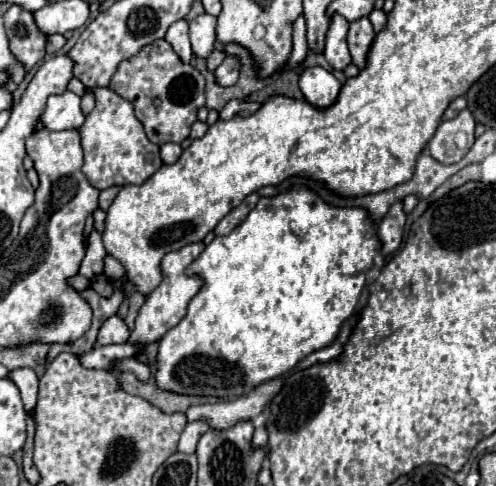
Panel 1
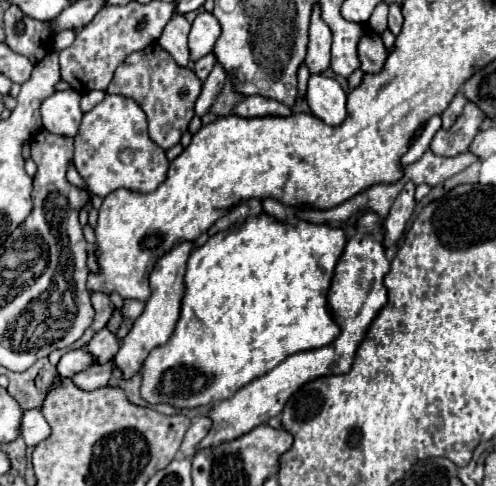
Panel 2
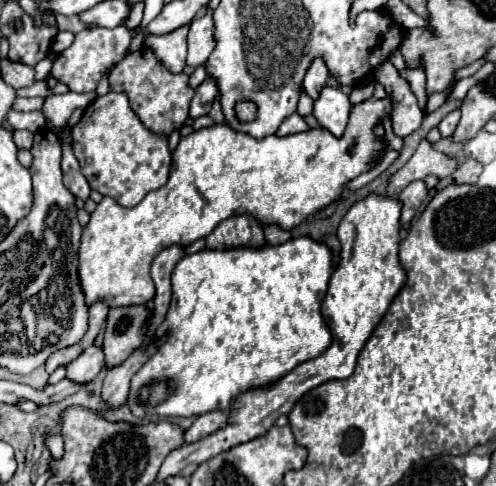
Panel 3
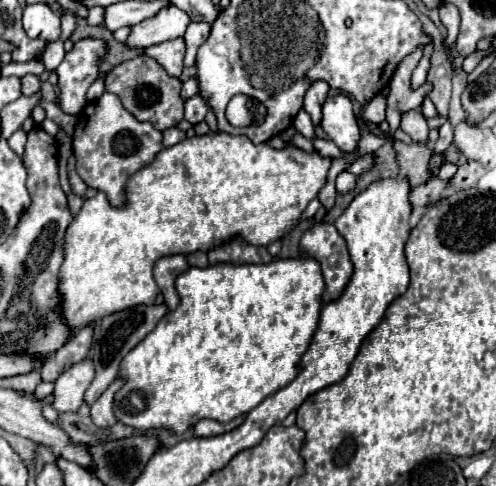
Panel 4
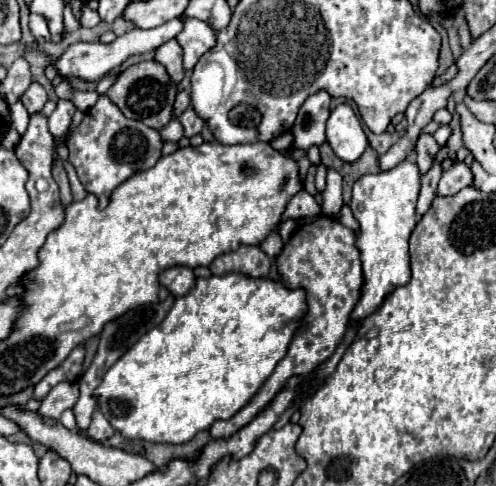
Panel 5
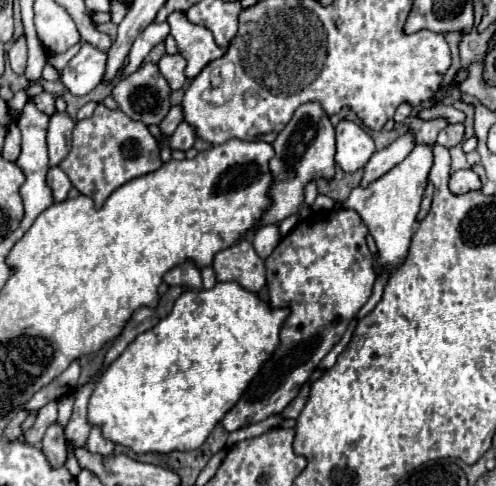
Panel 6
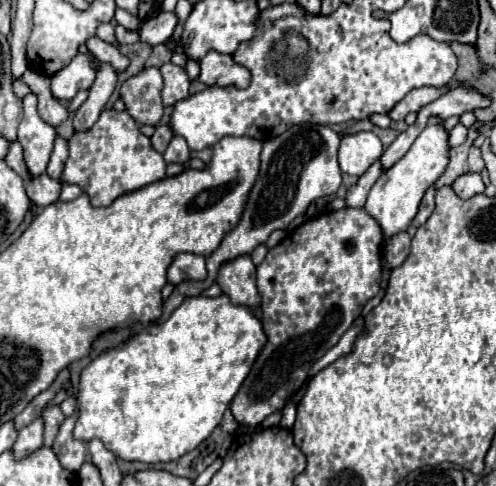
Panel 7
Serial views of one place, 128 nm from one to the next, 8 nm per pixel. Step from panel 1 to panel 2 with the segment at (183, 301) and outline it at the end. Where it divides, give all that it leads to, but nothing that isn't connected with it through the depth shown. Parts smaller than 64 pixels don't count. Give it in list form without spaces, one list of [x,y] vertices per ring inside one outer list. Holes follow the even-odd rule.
[[[182,242],[182,244],[174,246],[170,252],[166,252],[156,262],[154,270],[150,272],[152,296],[148,298],[144,312],[134,320],[132,330],[122,340],[122,346],[120,346],[118,354],[114,356],[114,364],[122,372],[124,380],[130,380],[136,372],[140,372],[142,362],[150,354],[150,350],[166,344],[168,338],[172,336],[176,320],[180,316],[180,300],[182,300],[182,294],[184,294],[184,268],[186,268],[186,260],[188,260],[192,250],[194,250],[192,242]]]

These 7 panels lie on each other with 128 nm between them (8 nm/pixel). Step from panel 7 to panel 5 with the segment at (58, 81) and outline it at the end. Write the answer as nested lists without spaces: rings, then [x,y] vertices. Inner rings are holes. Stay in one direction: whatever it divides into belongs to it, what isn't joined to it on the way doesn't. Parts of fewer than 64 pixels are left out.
[[[176,18],[176,20],[170,20],[168,24],[162,24],[162,26],[152,28],[152,30],[136,28],[132,32],[124,34],[122,38],[116,38],[110,44],[102,44],[102,42],[80,42],[80,44],[74,44],[58,58],[58,72],[62,76],[74,76],[74,78],[80,78],[84,82],[98,82],[104,74],[108,74],[110,70],[118,68],[128,56],[156,50],[164,42],[172,40],[180,30],[182,30],[182,22]]]

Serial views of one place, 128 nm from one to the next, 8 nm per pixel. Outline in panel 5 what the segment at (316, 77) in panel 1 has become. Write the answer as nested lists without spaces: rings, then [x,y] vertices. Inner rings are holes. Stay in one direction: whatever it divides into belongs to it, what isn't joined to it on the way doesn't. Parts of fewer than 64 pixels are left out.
[[[340,104],[330,112],[330,118],[326,124],[326,138],[334,154],[346,164],[356,162],[370,146],[360,126],[360,120],[356,118],[356,114],[348,104]]]

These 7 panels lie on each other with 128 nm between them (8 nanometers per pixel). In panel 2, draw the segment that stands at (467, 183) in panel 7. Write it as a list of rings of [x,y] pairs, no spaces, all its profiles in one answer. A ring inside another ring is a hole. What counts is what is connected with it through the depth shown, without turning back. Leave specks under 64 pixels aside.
[[[406,182],[402,192],[398,194],[398,198],[394,200],[394,204],[392,204],[392,208],[384,220],[384,246],[396,244],[400,240],[400,236],[404,234],[406,222],[412,216],[414,206],[416,206],[414,192],[416,192],[416,184]]]

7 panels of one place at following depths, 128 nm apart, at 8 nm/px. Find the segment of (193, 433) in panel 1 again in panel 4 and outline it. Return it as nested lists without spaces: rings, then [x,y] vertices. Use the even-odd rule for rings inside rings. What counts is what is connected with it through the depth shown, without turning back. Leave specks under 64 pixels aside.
[[[238,416],[238,418],[234,418],[234,420],[226,422],[226,424],[210,420],[210,418],[204,418],[194,426],[194,434],[196,436],[218,436],[218,434],[224,434],[224,432],[230,432],[230,430],[238,428],[242,422],[244,422],[244,416]]]

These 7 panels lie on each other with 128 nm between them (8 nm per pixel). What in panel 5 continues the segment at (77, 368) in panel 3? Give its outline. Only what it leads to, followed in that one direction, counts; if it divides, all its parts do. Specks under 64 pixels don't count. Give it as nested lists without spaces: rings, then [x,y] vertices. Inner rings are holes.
[[[60,382],[56,388],[52,388],[52,392],[42,400],[38,414],[44,418],[52,418],[58,420],[60,414],[66,408],[72,408],[72,404],[76,404],[76,388],[78,384],[68,384],[68,382]]]

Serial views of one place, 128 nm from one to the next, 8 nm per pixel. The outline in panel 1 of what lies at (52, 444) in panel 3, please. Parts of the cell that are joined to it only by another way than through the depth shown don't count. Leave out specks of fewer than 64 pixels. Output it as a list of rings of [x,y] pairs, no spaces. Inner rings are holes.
[[[20,368],[10,374],[10,380],[18,386],[24,402],[24,410],[34,416],[34,406],[36,406],[36,396],[38,396],[38,376],[32,368]]]

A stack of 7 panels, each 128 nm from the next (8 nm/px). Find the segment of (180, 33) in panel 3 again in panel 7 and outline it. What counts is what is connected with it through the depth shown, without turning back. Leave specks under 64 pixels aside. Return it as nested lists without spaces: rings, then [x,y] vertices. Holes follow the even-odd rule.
[[[168,62],[160,68],[162,78],[164,78],[164,88],[162,88],[162,104],[164,106],[174,106],[176,102],[184,100],[190,96],[190,80],[184,68]]]

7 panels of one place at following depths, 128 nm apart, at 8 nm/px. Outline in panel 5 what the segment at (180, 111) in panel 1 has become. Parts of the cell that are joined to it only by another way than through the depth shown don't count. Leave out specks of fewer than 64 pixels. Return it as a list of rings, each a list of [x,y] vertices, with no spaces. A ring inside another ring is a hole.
[[[156,60],[140,62],[140,64],[126,68],[120,74],[118,82],[106,94],[122,110],[122,114],[126,118],[140,120],[154,130],[160,130],[162,126],[166,126],[172,120],[172,104],[174,104],[174,96],[176,96],[176,84],[170,80],[166,68]]]

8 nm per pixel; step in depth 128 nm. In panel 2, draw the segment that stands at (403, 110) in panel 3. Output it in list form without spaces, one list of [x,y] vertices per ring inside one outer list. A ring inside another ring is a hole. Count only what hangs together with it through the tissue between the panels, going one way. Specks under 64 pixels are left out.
[[[368,34],[360,40],[358,54],[360,54],[360,62],[362,62],[360,68],[366,74],[378,74],[384,68],[384,62],[388,58],[388,50],[384,48],[380,36],[376,36],[376,34]]]

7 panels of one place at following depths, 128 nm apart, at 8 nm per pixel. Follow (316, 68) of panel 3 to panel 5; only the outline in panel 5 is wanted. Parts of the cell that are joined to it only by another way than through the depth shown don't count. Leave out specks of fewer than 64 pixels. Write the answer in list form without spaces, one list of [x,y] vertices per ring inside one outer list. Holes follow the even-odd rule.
[[[324,90],[312,94],[310,98],[306,98],[306,102],[304,102],[304,104],[300,106],[300,110],[298,110],[298,116],[296,116],[294,126],[290,128],[292,144],[290,144],[288,152],[294,150],[294,148],[300,148],[300,150],[308,152],[312,146],[322,146],[322,144],[326,142],[324,130],[326,130],[326,120],[328,120],[328,116],[330,116],[330,96],[328,96]]]

